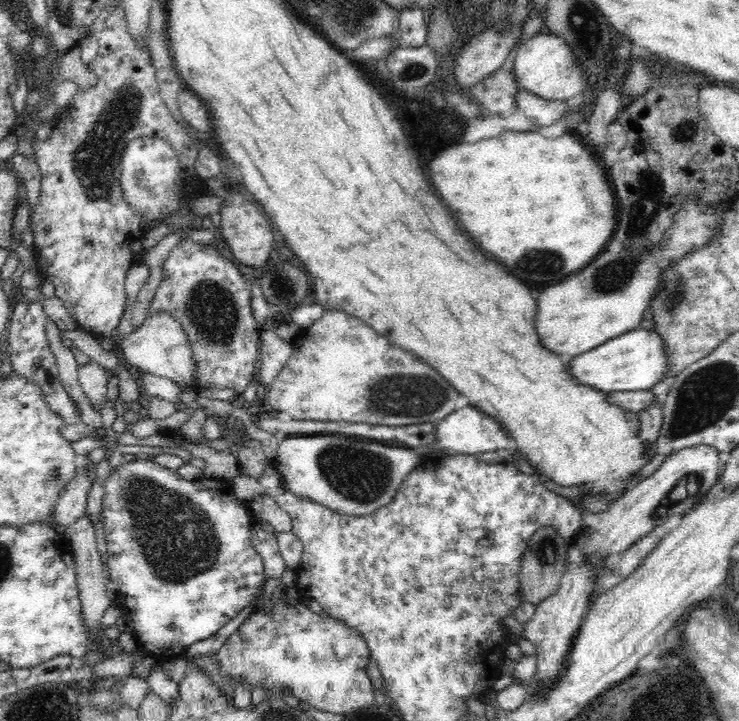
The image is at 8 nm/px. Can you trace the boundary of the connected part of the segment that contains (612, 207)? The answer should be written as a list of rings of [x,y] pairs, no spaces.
[[[531,128],[520,131],[509,129],[503,130],[497,136],[480,139],[474,143],[456,142],[446,150],[439,152],[436,158],[430,162],[429,178],[433,189],[450,206],[450,210],[454,210],[458,222],[470,234],[470,238],[480,246],[480,250],[484,250],[486,254],[496,258],[506,268],[516,266],[516,270],[512,274],[516,278],[520,278],[530,290],[542,290],[559,283],[558,280],[564,280],[570,274],[586,268],[602,251],[606,250],[614,228],[616,228],[616,198],[614,198],[610,182],[608,182],[609,174],[604,168],[601,157],[594,156],[593,152],[585,144],[582,144],[579,131],[576,130],[569,130],[558,138],[546,138]]]

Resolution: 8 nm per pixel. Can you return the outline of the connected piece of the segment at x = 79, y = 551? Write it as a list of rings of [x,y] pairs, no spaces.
[[[84,514],[74,525],[68,526],[64,530],[64,536],[69,541],[69,545],[75,560],[75,571],[77,574],[77,587],[80,591],[80,601],[82,601],[82,617],[84,617],[84,625],[88,629],[88,635],[92,637],[92,641],[101,645],[100,636],[104,636],[105,626],[100,623],[100,619],[104,611],[111,605],[111,600],[106,596],[106,587],[103,583],[102,561],[100,561],[100,553],[98,553],[98,542],[96,542],[96,532],[94,531],[93,522],[88,514]]]

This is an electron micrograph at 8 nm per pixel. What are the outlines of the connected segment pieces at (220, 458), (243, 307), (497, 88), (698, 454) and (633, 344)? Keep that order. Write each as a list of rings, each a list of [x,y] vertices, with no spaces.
[[[186,444],[184,449],[196,459],[202,459],[205,462],[203,476],[206,480],[230,482],[232,478],[242,475],[238,460],[232,452],[221,453],[192,444]]]
[[[182,238],[163,262],[163,277],[153,294],[147,314],[167,312],[173,316],[187,334],[196,363],[196,385],[198,387],[230,388],[234,390],[236,402],[245,394],[247,387],[258,375],[261,345],[261,326],[258,326],[250,306],[251,284],[244,279],[238,263],[224,258],[216,248],[208,244],[196,244]]]
[[[502,65],[467,91],[489,120],[495,116],[508,118],[518,108],[515,103],[515,92],[520,88],[512,73],[513,68],[506,69]]]
[[[513,438],[510,440],[509,448],[483,453],[475,457],[478,457],[478,459],[488,464],[502,463],[504,461],[512,463],[522,473],[538,477],[538,481],[550,491],[570,498],[574,505],[583,508],[583,514],[585,514],[585,516],[583,517],[582,523],[580,523],[580,531],[577,539],[572,544],[569,544],[567,568],[561,578],[560,586],[546,600],[536,605],[532,618],[523,624],[524,640],[528,640],[528,642],[531,642],[534,648],[536,648],[537,668],[534,676],[529,680],[522,680],[506,672],[494,682],[492,689],[495,692],[507,689],[507,687],[514,682],[527,686],[535,680],[536,682],[542,682],[542,684],[546,686],[553,686],[553,682],[558,678],[560,671],[565,670],[565,664],[568,661],[568,652],[570,652],[573,638],[576,636],[577,630],[583,622],[582,615],[587,610],[589,596],[593,593],[593,588],[595,587],[595,578],[605,567],[605,562],[608,561],[613,554],[624,552],[630,545],[646,536],[653,528],[667,524],[673,519],[684,518],[684,516],[688,515],[694,510],[694,506],[698,503],[698,499],[705,495],[709,486],[712,483],[718,482],[720,472],[723,470],[723,464],[720,462],[721,454],[718,449],[707,445],[685,447],[683,450],[670,455],[653,474],[646,476],[644,479],[640,480],[640,482],[634,484],[633,487],[630,487],[629,491],[624,493],[623,497],[619,498],[608,511],[594,514],[584,509],[584,503],[580,500],[578,488],[574,488],[573,486],[560,486],[560,484],[556,484],[556,482],[547,478],[547,476],[535,472],[529,462],[525,460],[512,460],[510,448],[517,448],[516,441]]]
[[[639,327],[612,338],[584,354],[571,357],[569,372],[578,385],[592,387],[604,393],[616,393],[651,389],[664,380],[668,365],[670,364],[667,364],[661,336],[652,329]]]

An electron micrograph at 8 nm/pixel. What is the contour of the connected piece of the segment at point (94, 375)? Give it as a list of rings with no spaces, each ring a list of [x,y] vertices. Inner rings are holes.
[[[90,361],[78,367],[78,383],[88,396],[90,405],[94,411],[100,411],[104,399],[107,398],[107,378],[104,367],[94,361]]]

